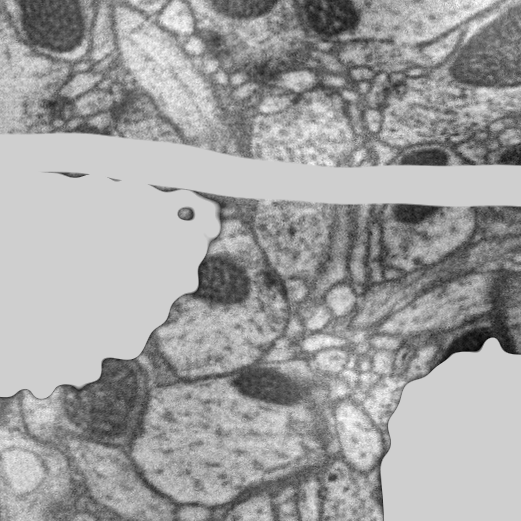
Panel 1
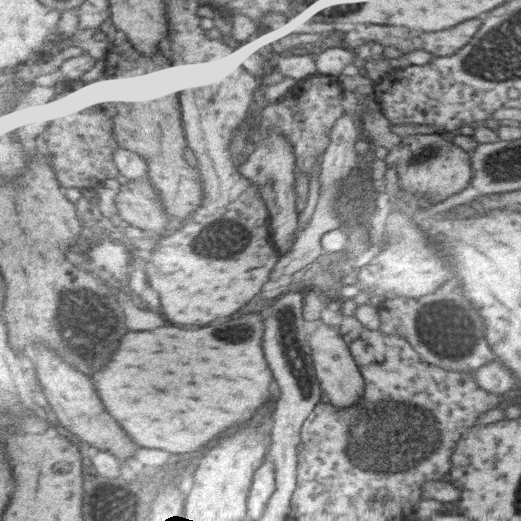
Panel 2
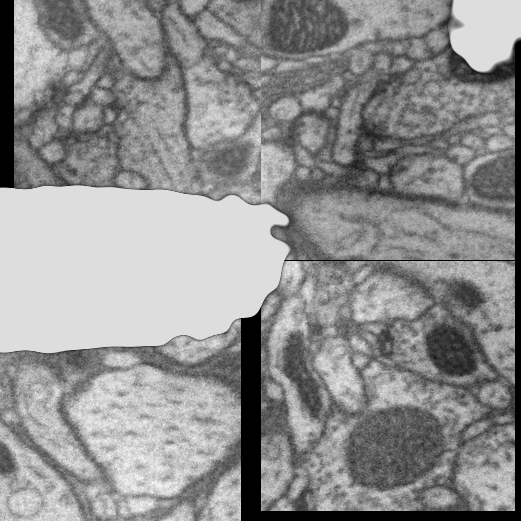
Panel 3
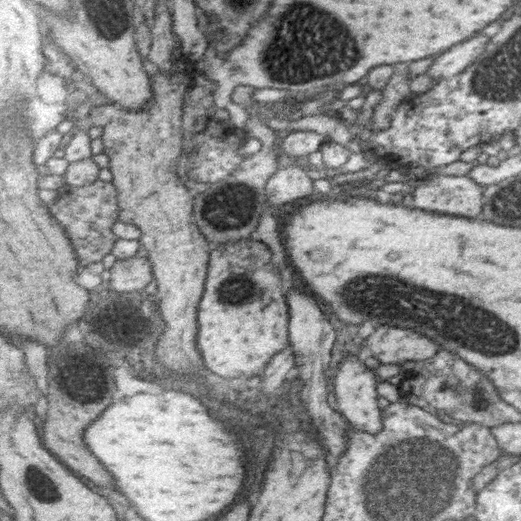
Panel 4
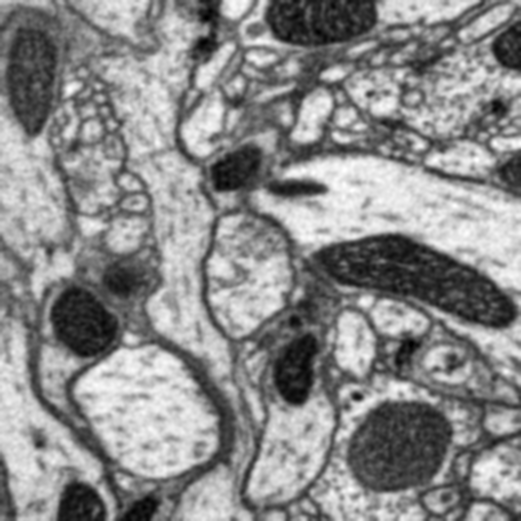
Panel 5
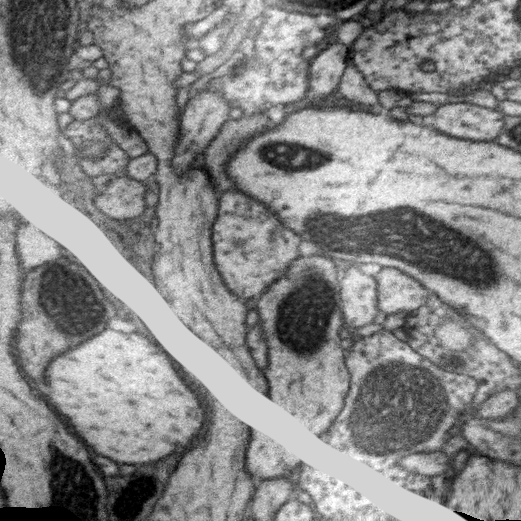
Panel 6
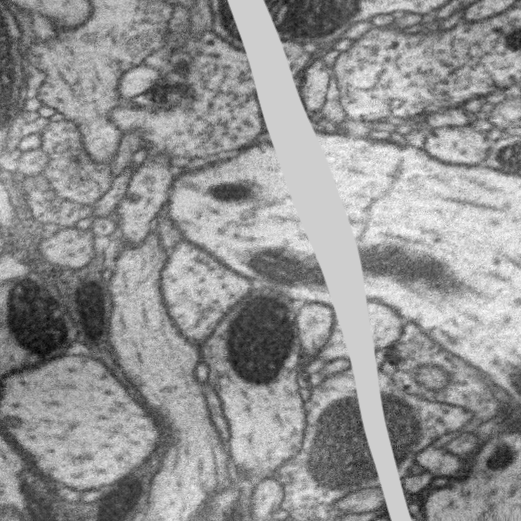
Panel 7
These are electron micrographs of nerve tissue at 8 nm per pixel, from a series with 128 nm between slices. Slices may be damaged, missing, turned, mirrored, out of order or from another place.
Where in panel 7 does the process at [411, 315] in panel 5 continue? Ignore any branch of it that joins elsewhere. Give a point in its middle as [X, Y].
[378, 328]

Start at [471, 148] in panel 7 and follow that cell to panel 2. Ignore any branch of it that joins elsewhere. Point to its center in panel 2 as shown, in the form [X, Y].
[432, 166]

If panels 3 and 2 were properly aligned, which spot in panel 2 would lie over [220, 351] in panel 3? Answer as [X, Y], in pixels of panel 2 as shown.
[229, 309]

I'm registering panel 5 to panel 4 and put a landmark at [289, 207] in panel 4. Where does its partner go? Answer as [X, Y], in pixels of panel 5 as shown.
[301, 170]

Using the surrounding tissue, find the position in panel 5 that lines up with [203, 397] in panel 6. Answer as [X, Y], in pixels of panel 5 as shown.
[212, 407]

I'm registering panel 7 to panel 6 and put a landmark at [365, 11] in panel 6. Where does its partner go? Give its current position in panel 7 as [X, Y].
[346, 41]

